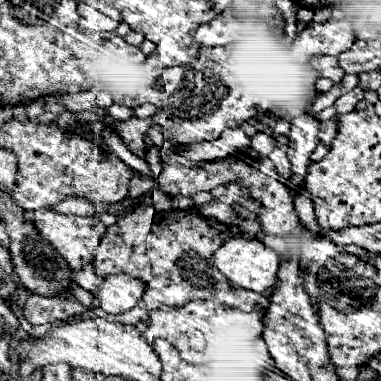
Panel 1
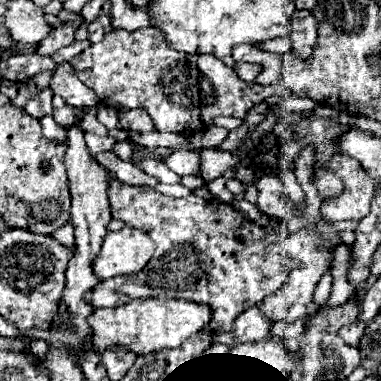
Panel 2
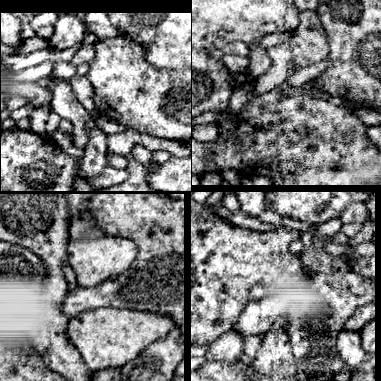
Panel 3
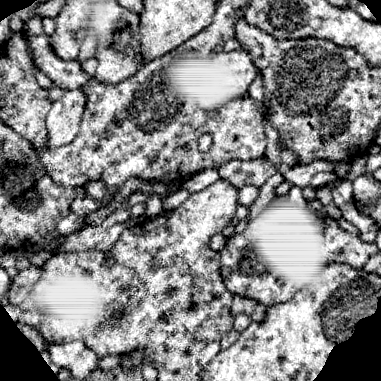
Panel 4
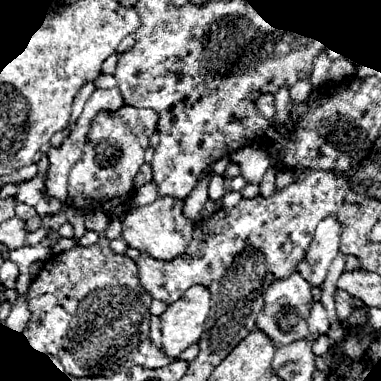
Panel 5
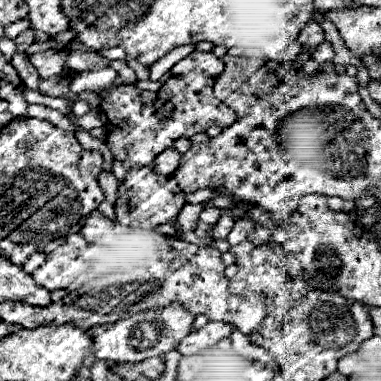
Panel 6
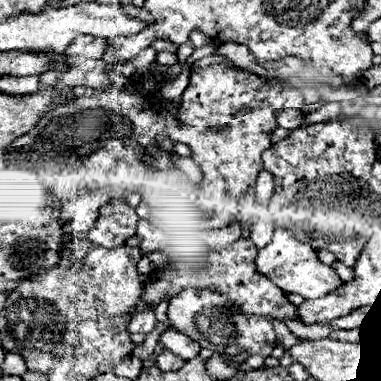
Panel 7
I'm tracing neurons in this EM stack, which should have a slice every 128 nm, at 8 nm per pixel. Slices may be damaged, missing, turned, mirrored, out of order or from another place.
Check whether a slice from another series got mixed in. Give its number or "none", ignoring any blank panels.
none

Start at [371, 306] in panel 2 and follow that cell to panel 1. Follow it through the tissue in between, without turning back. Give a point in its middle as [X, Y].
[0, 255]

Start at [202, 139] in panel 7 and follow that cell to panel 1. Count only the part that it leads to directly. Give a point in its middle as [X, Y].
[226, 85]

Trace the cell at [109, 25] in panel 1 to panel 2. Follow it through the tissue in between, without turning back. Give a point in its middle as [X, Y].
[304, 28]

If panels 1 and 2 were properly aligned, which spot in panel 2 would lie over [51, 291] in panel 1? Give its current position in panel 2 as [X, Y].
[330, 304]

